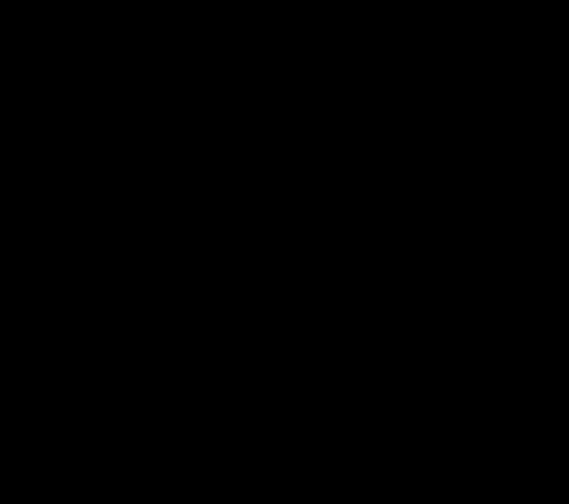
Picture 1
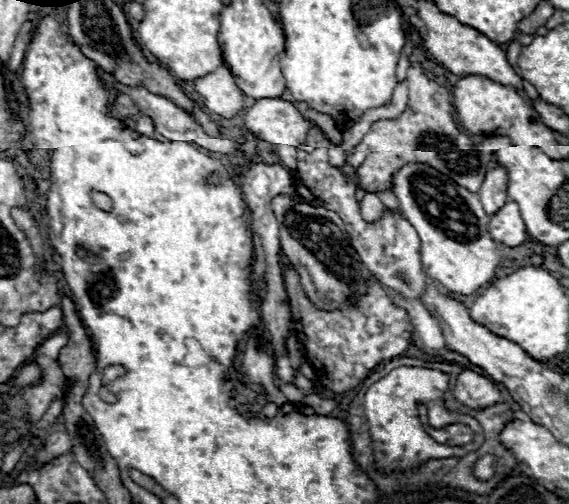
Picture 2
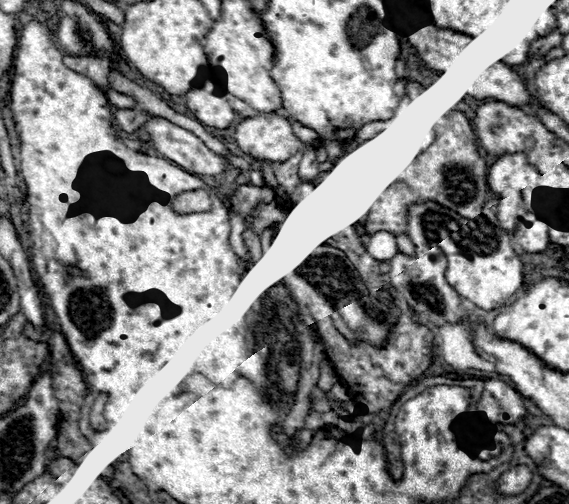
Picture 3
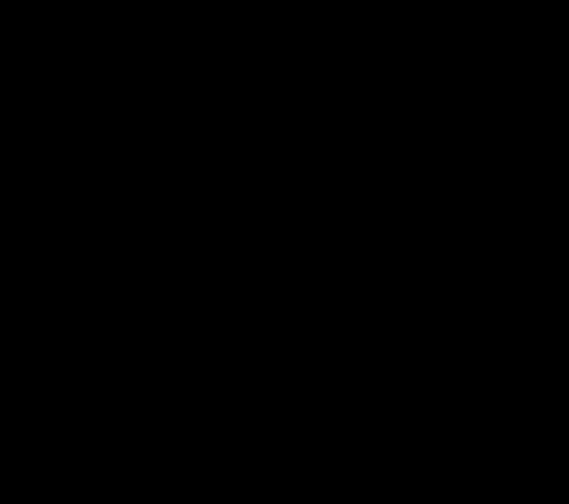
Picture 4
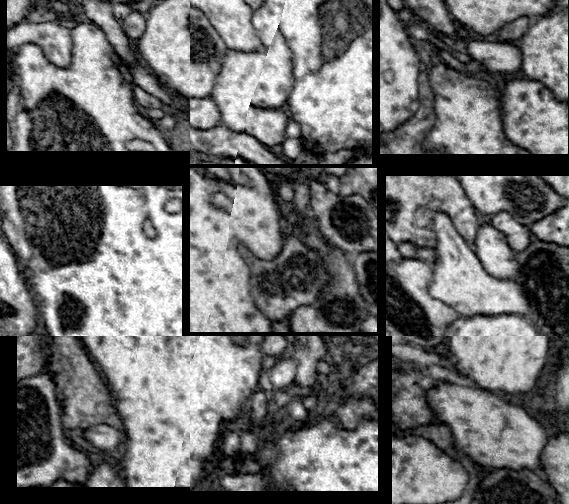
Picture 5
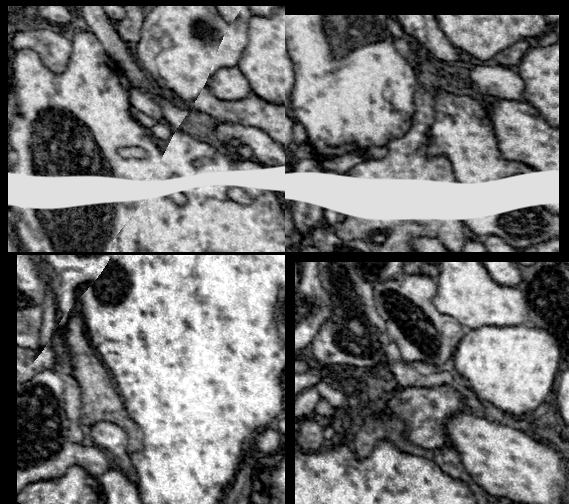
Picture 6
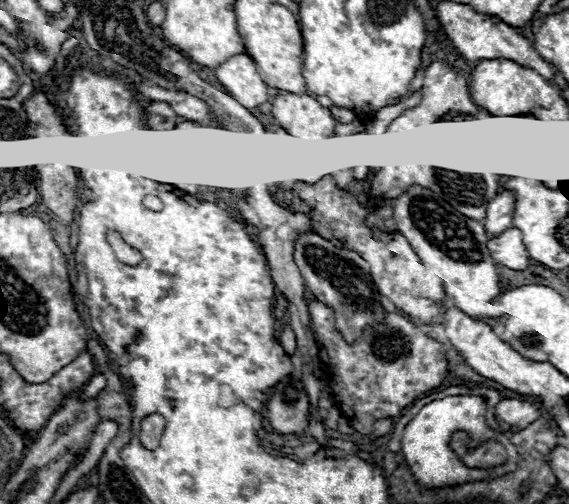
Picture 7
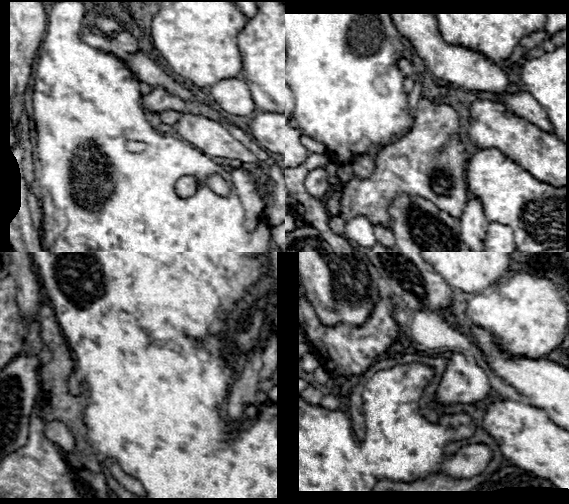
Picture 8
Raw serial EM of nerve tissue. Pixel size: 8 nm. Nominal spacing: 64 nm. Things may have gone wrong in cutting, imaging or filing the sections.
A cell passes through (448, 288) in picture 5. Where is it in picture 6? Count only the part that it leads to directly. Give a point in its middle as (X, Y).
(467, 291)

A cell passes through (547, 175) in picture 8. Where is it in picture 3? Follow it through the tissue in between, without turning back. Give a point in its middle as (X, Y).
(503, 130)

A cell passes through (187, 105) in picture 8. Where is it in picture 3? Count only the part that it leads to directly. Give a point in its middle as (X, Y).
(130, 120)

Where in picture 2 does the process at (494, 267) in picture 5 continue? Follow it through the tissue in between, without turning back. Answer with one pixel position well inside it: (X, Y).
(493, 195)

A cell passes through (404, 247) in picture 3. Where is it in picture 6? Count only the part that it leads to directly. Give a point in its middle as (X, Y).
(415, 267)

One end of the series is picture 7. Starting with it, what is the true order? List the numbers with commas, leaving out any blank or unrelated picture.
7, 2, 3, 8, 6, 5

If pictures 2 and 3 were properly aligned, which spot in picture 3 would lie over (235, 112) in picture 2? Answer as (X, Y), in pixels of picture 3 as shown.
(232, 125)

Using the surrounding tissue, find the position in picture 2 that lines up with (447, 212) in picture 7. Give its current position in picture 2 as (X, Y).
(446, 180)

